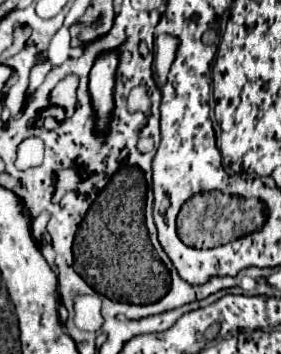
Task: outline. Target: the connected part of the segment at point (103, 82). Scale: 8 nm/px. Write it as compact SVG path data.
M117 53L101 55L89 75L89 91L93 97L93 107L97 113L97 127L107 127L113 109L113 87L115 87L115 69Z

